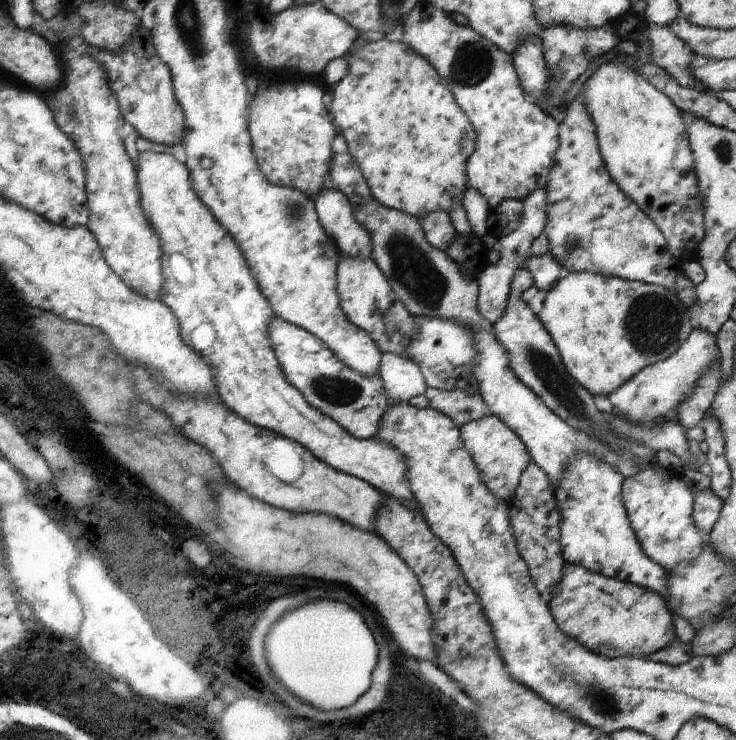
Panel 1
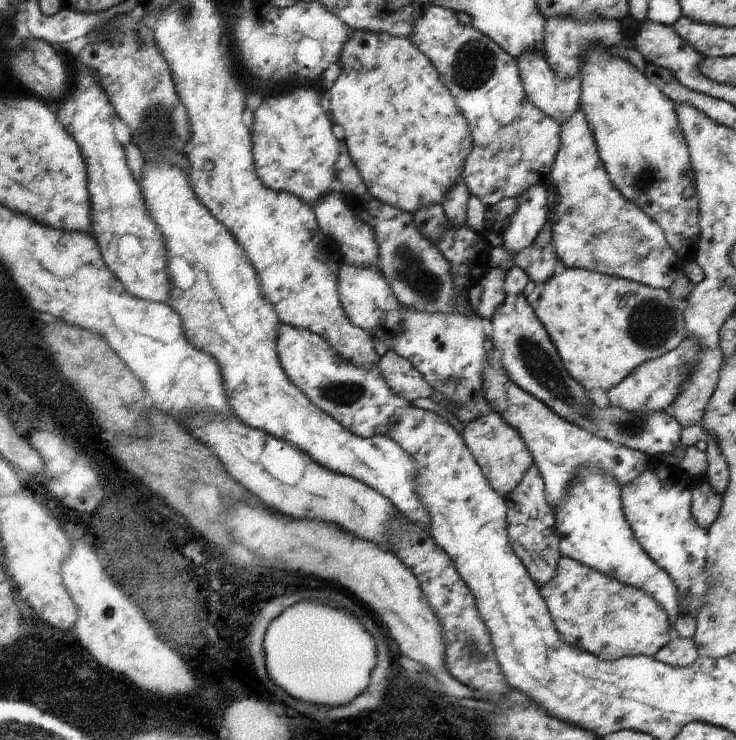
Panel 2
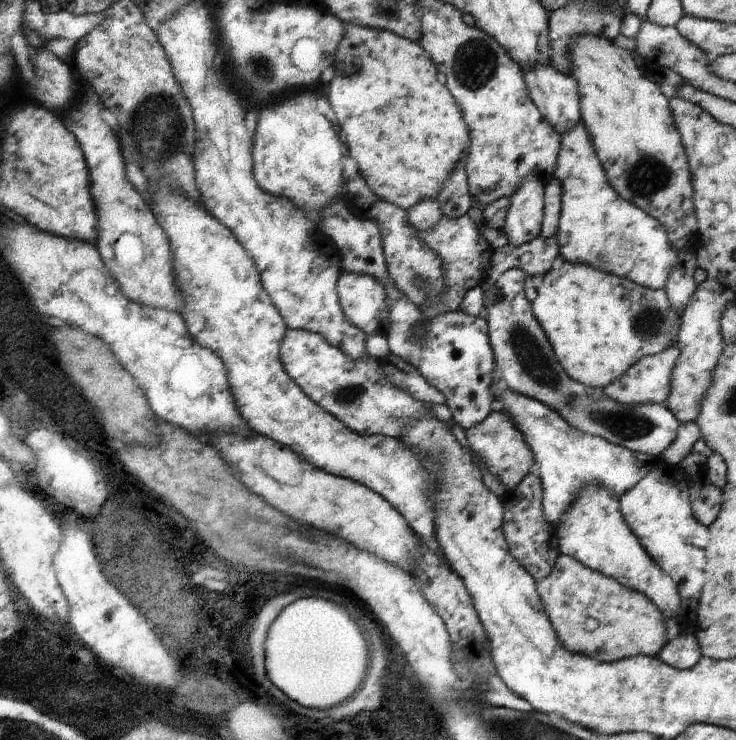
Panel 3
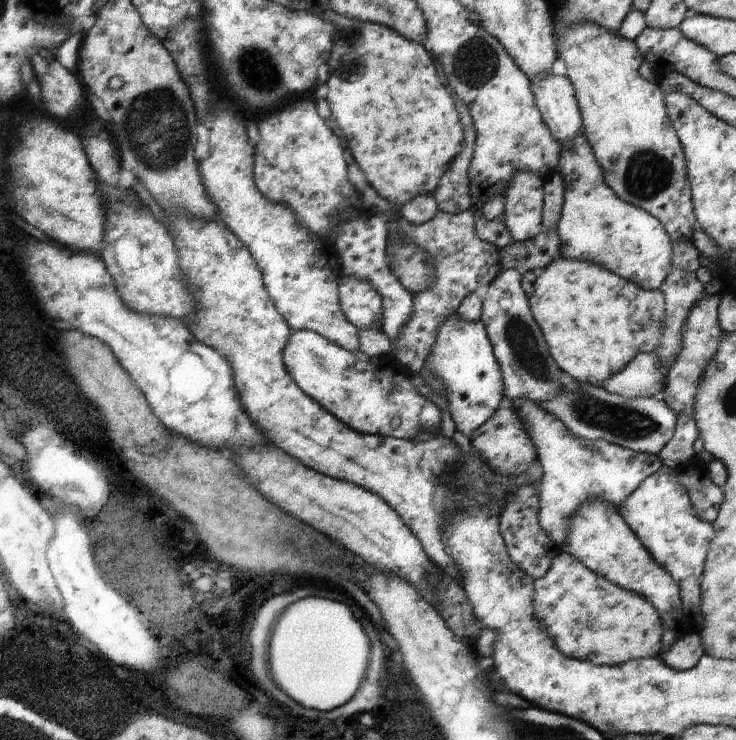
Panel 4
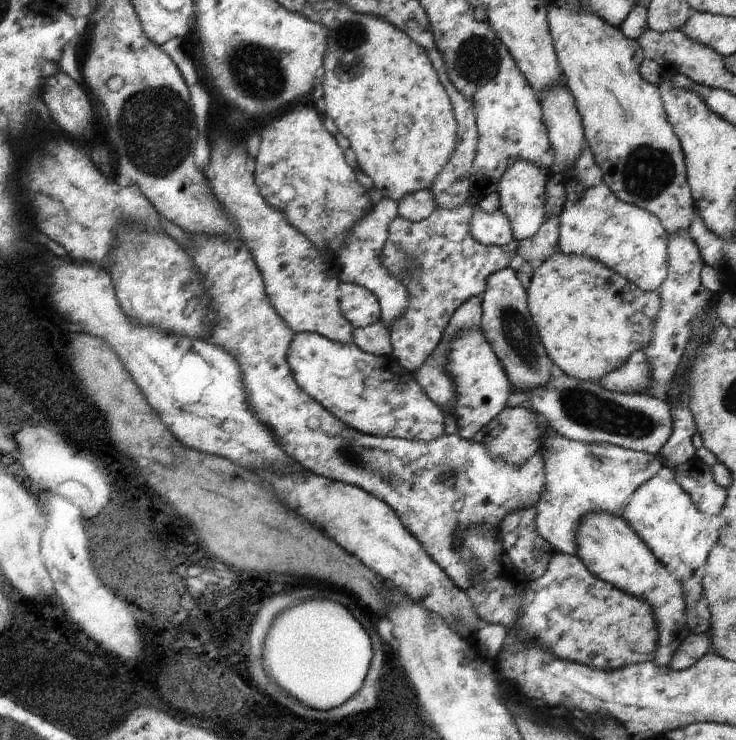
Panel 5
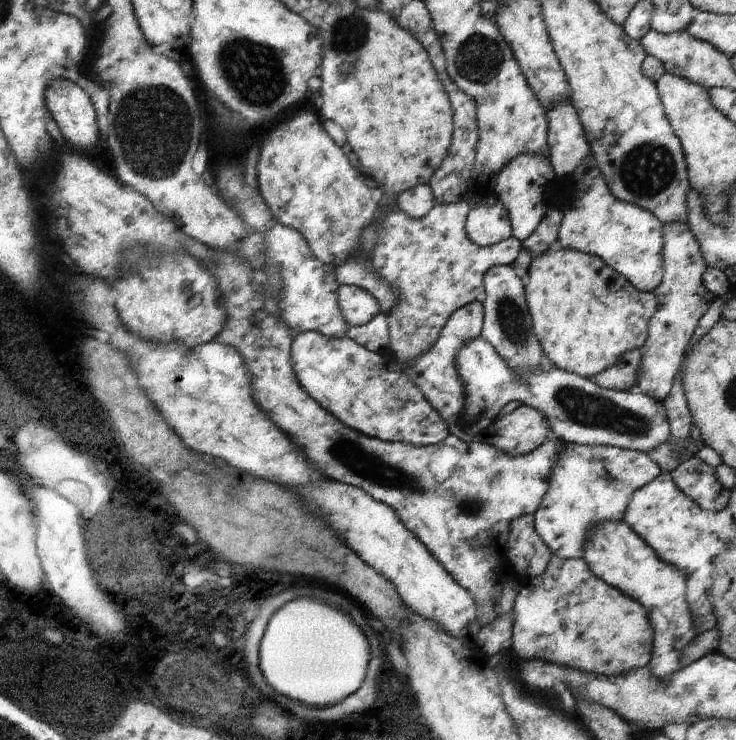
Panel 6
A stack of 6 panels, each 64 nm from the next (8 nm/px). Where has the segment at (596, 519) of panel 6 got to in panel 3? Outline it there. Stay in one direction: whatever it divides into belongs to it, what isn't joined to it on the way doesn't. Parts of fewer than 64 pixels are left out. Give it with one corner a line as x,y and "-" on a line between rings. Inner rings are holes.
496,377
496,384
491,382
491,396
494,405
523,436
533,460
539,466
539,482
541,482
541,510
547,524
555,529
559,517
567,510
567,506
577,498
579,490
591,482
597,482
601,488
607,488
615,498
619,499
623,492
635,486
643,475
655,470
661,462
658,457
647,453
637,453
629,449
614,445
599,437
581,434
579,430
571,428
565,419
543,403
515,394
502,385

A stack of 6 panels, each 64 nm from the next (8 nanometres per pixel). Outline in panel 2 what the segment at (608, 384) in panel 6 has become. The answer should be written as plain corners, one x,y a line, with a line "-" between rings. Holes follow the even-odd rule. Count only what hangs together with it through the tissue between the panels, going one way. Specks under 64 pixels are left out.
684,338
677,348
673,348
655,360
642,362
635,370
631,370
617,386
607,390
609,405
622,408
625,412
631,412
637,416
643,416
649,410
651,412
666,411
666,408
671,406
671,402
675,400
675,396
680,393
679,386
683,382
683,374
687,374
687,370
691,370
691,364
697,362
695,358
699,358
699,346
695,338

